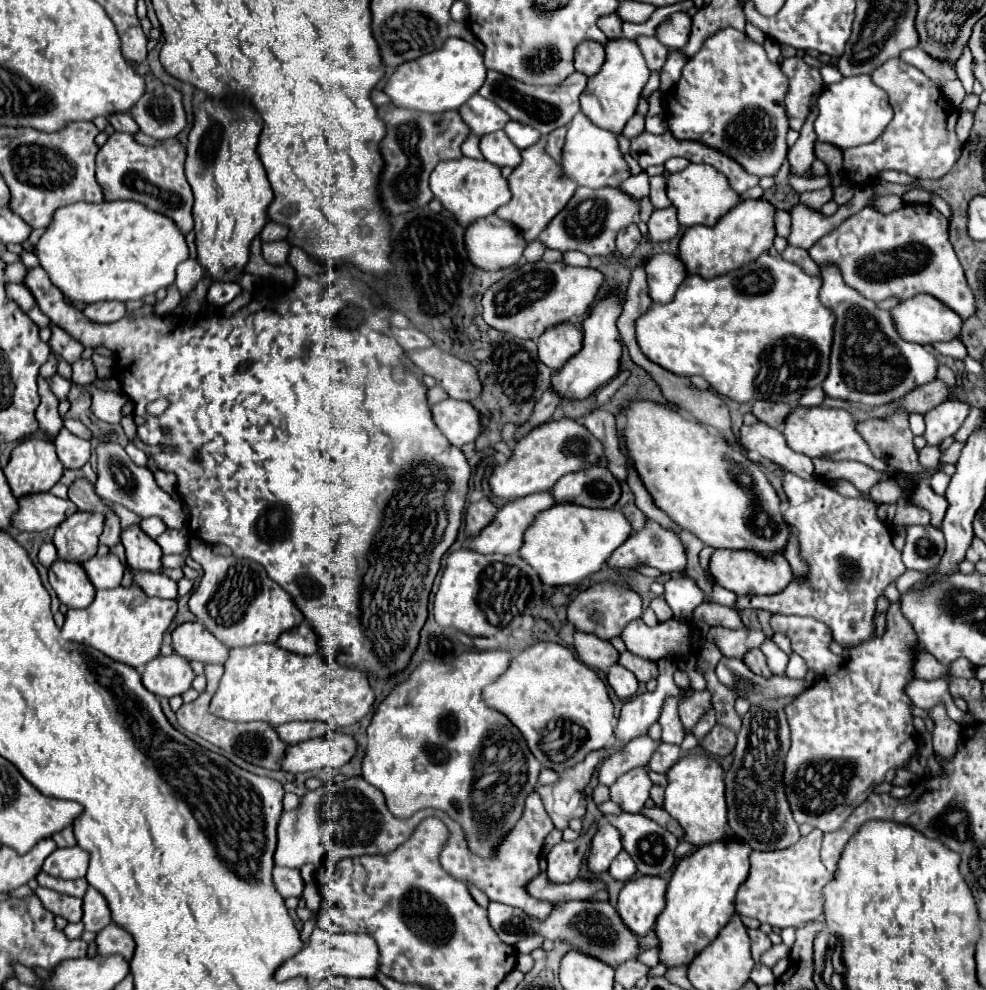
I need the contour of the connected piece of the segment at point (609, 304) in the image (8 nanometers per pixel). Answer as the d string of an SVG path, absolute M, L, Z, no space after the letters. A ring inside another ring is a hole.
M612 292L608 298L594 304L590 316L584 320L582 350L576 356L572 356L572 360L568 360L568 364L564 364L564 368L560 368L560 372L554 372L554 376L552 376L552 390L556 392L556 396L560 396L562 400L584 400L590 394L594 394L598 388L608 384L618 374L622 346L618 340L616 320L618 320L620 312L622 312L622 304L620 304L620 296L616 292Z

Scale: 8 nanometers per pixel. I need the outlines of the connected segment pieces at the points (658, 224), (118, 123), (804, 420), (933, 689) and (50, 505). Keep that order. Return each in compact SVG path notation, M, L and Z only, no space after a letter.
M664 208L664 210L654 210L654 214L648 220L648 240L650 242L664 242L670 240L678 234L680 224L676 216L676 208Z
M114 114L108 120L114 126L114 130L118 130L118 132L128 132L128 134L134 136L140 130L140 126L136 122L132 122L130 114Z
M798 406L796 410L792 410L788 414L788 420L784 420L782 432L784 432L790 448L794 448L796 452L802 452L810 458L824 456L824 458L832 458L832 460L858 460L858 462L872 466L874 470L880 470L880 472L890 470L892 474L898 474L884 460L878 460L872 456L868 444L856 432L856 422L852 420L852 416L846 410L824 408L824 406L814 406L814 408Z
M936 678L936 680L912 680L906 686L906 694L913 704L927 711L937 704L942 704L950 718L963 725L962 718L965 712L961 711L954 703L948 692L948 678Z
M50 492L30 494L18 498L20 510L12 518L12 524L22 532L44 532L58 528L78 508L70 498L58 498Z

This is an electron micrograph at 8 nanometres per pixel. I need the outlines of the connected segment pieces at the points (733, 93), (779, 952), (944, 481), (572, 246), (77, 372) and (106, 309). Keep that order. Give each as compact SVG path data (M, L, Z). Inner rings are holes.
M724 28L704 40L696 56L688 60L682 76L674 88L674 100L680 108L676 114L668 114L668 128L680 140L700 140L712 148L720 148L724 154L740 162L750 174L774 176L786 158L786 132L788 118L784 112L784 94L788 80L780 70L780 64L768 60L764 48L754 44L744 32L734 28Z
M780 944L780 946L772 946L764 956L762 956L762 962L766 964L766 966L774 966L778 960L782 960L784 956L788 956L788 948L784 946L784 944Z
M942 470L934 472L932 478L930 478L930 486L932 486L932 490L934 490L936 494L944 494L946 488L948 488L948 482L950 482L950 476L944 474Z
M578 188L564 210L540 234L548 248L560 252L580 250L586 256L606 256L616 250L616 236L622 228L636 222L640 216L640 200L626 194L622 188Z
M82 358L78 362L72 364L72 380L76 384L88 384L92 380L96 380L96 370L94 370L94 364L90 358Z
M96 302L84 308L84 316L92 322L116 322L126 316L126 306L122 302Z

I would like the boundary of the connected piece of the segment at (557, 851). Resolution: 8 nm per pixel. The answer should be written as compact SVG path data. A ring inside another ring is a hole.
M595 821L584 836L580 836L574 842L558 842L550 852L548 852L548 880L550 882L570 882L578 876L582 860L587 857L590 849L590 840L598 829Z

